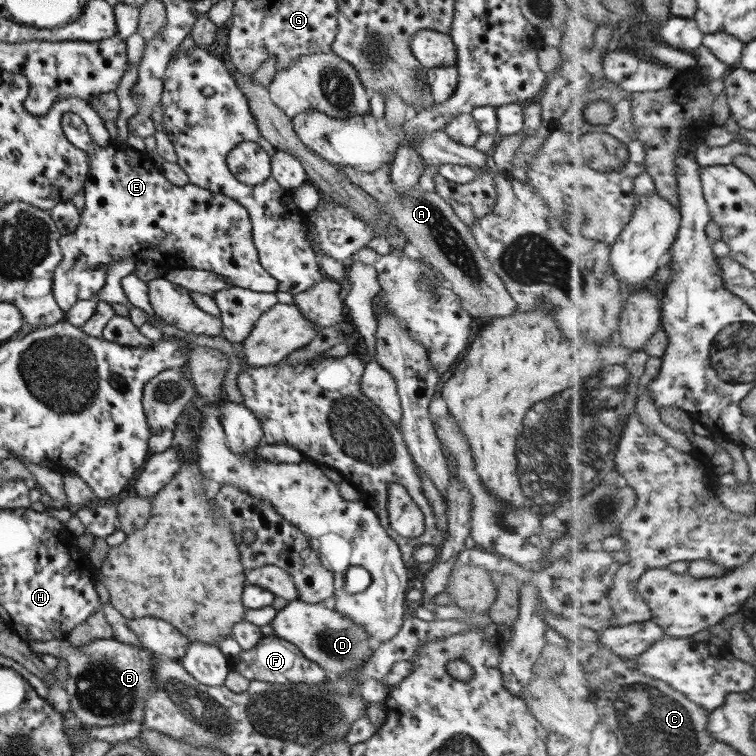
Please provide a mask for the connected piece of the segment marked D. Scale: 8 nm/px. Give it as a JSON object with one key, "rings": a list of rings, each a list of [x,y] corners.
{"rings":[[[297,600],[289,601],[281,610],[275,612],[275,617],[271,620],[270,625],[273,629],[272,635],[296,646],[307,660],[315,662],[325,671],[327,679],[350,675],[360,669],[360,666],[371,656],[374,646],[374,641],[365,633],[365,629],[361,625],[355,625],[351,619],[333,611],[329,602],[309,604]]]}

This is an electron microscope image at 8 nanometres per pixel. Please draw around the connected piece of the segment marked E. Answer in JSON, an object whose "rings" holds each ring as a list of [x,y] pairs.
{"rings":[[[71,112],[63,114],[60,119],[60,127],[62,128],[62,134],[65,139],[72,145],[75,146],[85,154],[89,159],[89,166],[86,173],[86,179],[84,180],[82,186],[83,193],[83,209],[81,209],[81,215],[79,216],[79,223],[77,228],[73,231],[73,234],[61,235],[58,240],[58,247],[60,248],[62,257],[61,260],[56,264],[52,274],[52,295],[57,303],[57,306],[65,312],[71,305],[78,300],[94,300],[96,292],[105,284],[105,273],[110,267],[111,263],[118,260],[125,260],[125,258],[133,258],[136,260],[137,264],[145,262],[146,260],[154,260],[157,264],[163,264],[163,268],[178,268],[178,269],[197,269],[206,270],[216,275],[224,276],[228,283],[232,286],[239,288],[251,289],[255,292],[276,292],[277,282],[272,276],[269,276],[264,268],[259,264],[258,254],[256,253],[254,244],[252,243],[252,226],[249,221],[249,215],[245,208],[241,207],[239,203],[235,202],[232,198],[227,198],[218,192],[209,192],[204,188],[199,188],[193,184],[184,184],[183,186],[173,186],[153,165],[149,154],[145,152],[134,150],[129,146],[119,146],[111,145],[107,147],[97,147],[89,133],[87,133],[87,128],[81,121],[81,118],[77,114],[72,114]]]}

